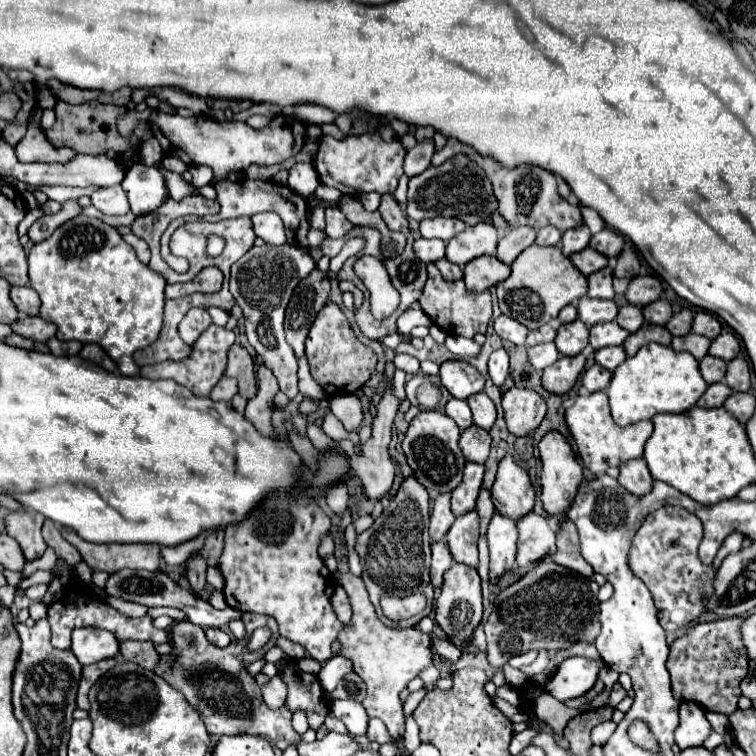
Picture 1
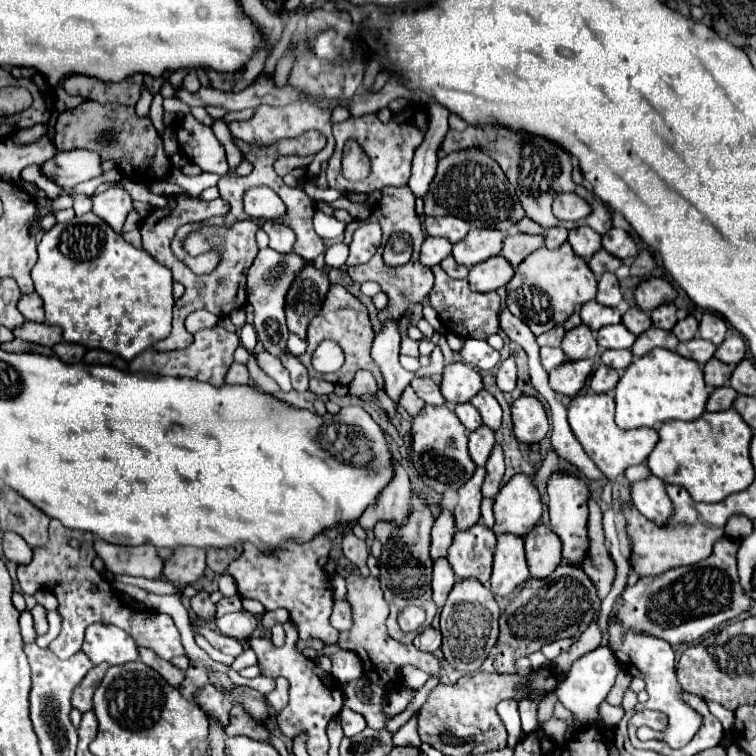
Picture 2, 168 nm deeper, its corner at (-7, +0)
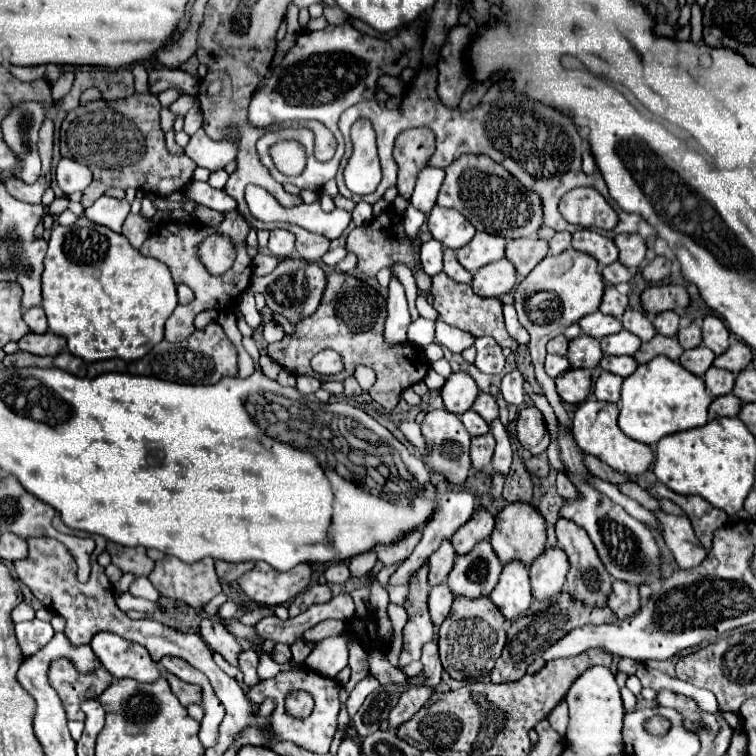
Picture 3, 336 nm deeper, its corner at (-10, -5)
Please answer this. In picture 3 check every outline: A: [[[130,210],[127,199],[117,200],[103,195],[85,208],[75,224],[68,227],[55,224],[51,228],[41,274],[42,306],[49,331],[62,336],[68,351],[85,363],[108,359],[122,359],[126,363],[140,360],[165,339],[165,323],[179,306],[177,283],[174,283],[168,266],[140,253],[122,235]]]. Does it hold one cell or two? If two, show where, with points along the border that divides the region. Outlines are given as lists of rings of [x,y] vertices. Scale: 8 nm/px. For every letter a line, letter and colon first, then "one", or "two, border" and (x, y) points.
A: two, border (83, 215), (95, 223), (100, 223), (120, 233)

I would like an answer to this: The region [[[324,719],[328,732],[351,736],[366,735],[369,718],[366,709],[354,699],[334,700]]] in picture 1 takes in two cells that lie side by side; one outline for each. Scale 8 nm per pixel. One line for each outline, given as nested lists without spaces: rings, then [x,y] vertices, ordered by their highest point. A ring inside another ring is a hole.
[[[354,699],[334,700],[334,704],[329,708],[332,715],[342,721],[346,726],[349,735],[366,735],[369,718],[366,709]]]
[[[329,712],[326,716],[326,719],[324,719],[324,725],[328,729],[328,732],[336,732],[343,735],[349,735],[349,732],[347,731],[348,729],[346,729],[344,723],[342,723],[342,721],[334,717],[334,715],[332,715],[332,712]]]

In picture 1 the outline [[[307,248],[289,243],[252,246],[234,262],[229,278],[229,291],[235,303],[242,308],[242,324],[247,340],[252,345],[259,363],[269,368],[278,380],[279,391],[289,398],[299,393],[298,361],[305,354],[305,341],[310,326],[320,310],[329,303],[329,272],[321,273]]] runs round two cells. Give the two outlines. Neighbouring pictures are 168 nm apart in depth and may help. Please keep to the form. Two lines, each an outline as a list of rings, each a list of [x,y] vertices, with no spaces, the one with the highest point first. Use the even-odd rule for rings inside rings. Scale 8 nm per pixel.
[[[289,243],[282,245],[264,244],[252,246],[246,254],[234,262],[229,278],[229,291],[235,303],[242,308],[242,324],[245,326],[247,340],[252,345],[259,363],[269,368],[278,380],[279,391],[289,398],[299,393],[297,357],[285,339],[285,311],[293,291],[310,272],[316,268],[314,259],[307,248]]]
[[[317,268],[298,283],[285,311],[285,339],[297,358],[305,354],[305,341],[310,326],[316,320],[320,310],[329,303],[330,281],[329,272],[321,273]]]

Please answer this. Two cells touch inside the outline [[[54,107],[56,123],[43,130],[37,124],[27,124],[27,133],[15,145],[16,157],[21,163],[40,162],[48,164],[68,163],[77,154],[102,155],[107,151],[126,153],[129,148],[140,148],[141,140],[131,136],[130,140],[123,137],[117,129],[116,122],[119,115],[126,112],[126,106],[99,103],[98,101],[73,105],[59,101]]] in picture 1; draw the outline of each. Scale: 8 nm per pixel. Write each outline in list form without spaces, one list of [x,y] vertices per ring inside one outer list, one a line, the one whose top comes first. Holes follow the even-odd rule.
[[[59,100],[55,106],[56,123],[44,130],[46,138],[54,146],[71,147],[76,154],[91,155],[102,155],[109,150],[123,154],[131,147],[134,150],[140,148],[141,140],[135,136],[131,136],[130,140],[126,139],[118,132],[116,126],[117,117],[126,112],[126,106],[115,106],[98,101],[73,105]]]
[[[27,124],[27,133],[15,145],[16,157],[21,163],[40,162],[48,164],[68,163],[76,157],[71,147],[58,147],[50,143],[44,130],[37,124]]]

